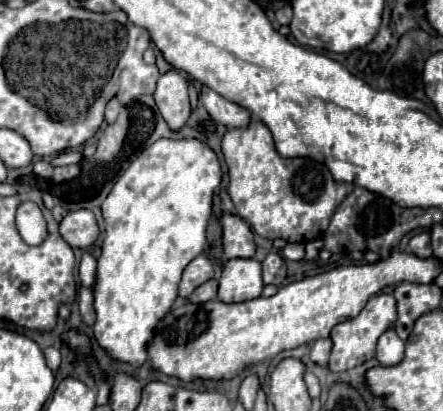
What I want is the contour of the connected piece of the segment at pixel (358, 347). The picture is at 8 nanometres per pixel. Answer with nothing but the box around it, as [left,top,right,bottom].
[329,294,397,372]

